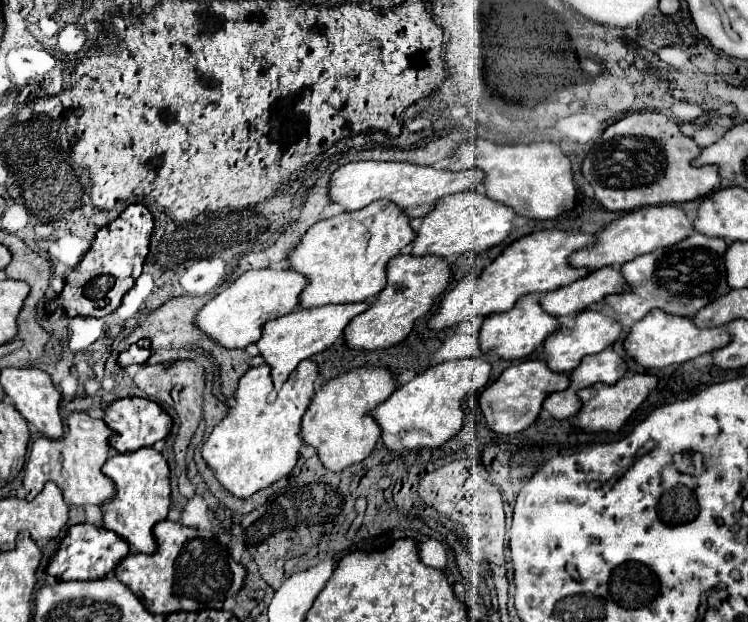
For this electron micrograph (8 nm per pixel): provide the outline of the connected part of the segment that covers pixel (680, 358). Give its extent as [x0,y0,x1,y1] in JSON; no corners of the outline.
[623,310,731,368]

